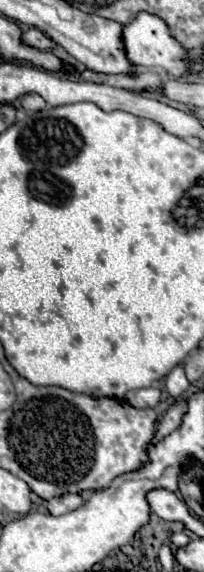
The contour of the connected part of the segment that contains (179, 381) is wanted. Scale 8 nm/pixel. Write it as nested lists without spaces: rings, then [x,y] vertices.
[[[178,365],[170,371],[170,375],[166,377],[166,389],[170,395],[178,397],[180,393],[184,393],[188,389],[188,379],[186,379],[186,373],[184,373],[184,365]]]

